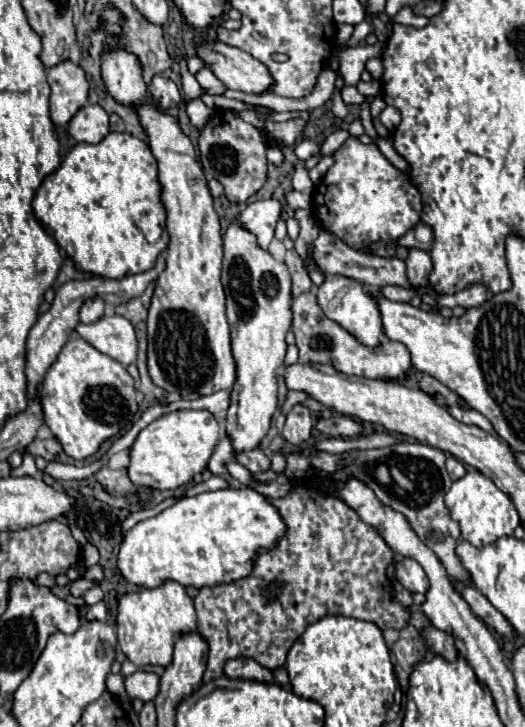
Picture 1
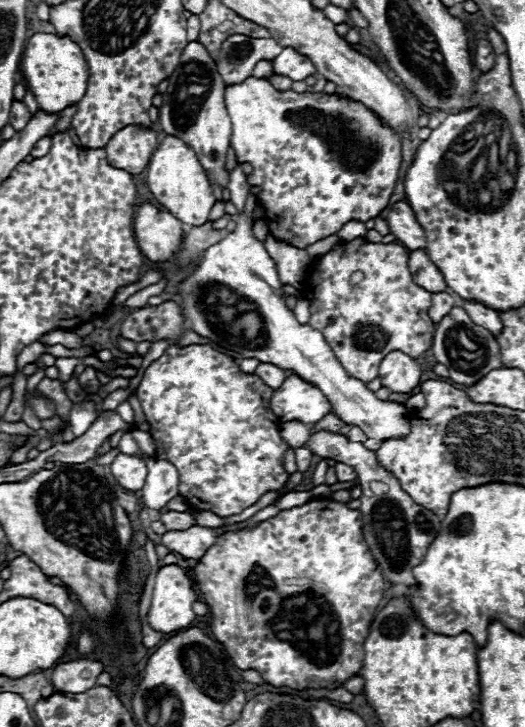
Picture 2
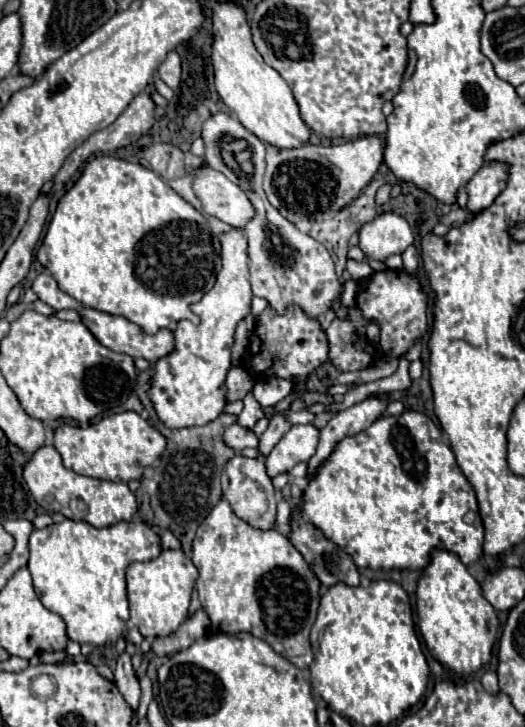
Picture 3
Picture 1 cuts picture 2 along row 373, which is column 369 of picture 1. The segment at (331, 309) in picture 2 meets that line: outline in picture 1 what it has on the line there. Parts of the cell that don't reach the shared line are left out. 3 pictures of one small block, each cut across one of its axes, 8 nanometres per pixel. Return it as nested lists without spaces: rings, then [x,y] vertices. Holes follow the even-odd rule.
[[[312,292],[294,296],[292,300],[292,330],[296,336],[296,346],[300,348],[300,360],[298,362],[318,362],[328,364],[344,374],[356,374],[364,378],[378,378],[378,380],[390,380],[390,382],[402,382],[408,378],[408,372],[412,370],[410,352],[404,344],[392,342],[388,338],[382,338],[376,348],[364,346],[358,338],[354,338],[350,332],[346,332],[340,324],[326,318],[316,302],[316,296]]]

